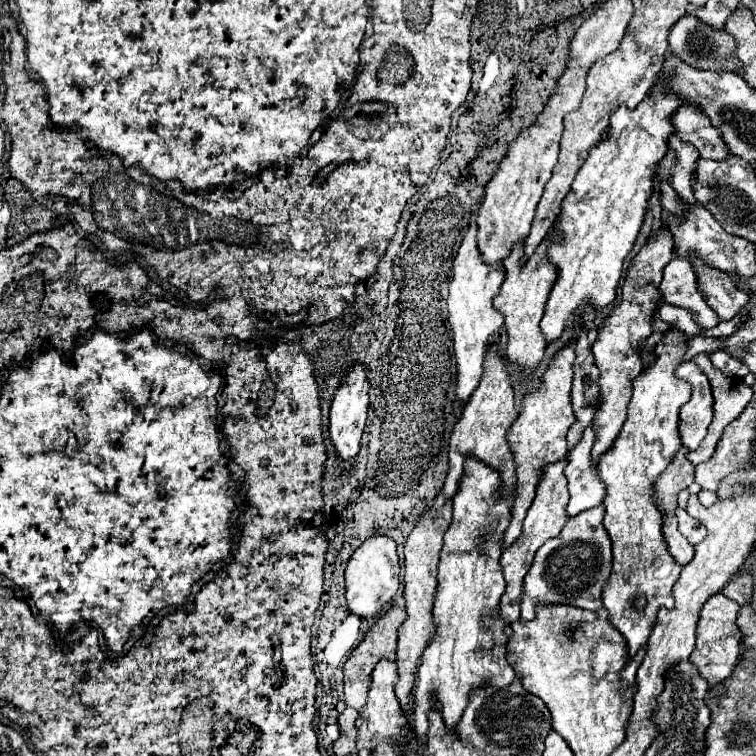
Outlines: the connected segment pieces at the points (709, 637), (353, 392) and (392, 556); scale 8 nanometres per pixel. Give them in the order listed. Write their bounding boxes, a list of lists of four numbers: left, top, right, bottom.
[[691,592,741,684],[329,366,369,466],[345,534,399,618]]

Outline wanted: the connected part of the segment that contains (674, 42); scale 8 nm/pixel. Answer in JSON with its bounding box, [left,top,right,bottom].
[669,14,743,72]

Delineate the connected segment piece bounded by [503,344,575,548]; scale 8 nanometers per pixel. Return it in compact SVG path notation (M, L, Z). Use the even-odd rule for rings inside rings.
M569 344L567 348L563 348L561 352L555 354L555 358L551 360L545 376L543 376L543 384L541 388L533 390L533 394L525 396L523 404L521 404L521 412L519 418L513 422L511 430L509 430L509 446L515 458L515 474L517 474L517 496L511 508L511 524L503 534L503 548L509 548L519 536L521 536L521 524L523 518L535 498L535 490L537 484L543 476L543 470L547 464L553 462L561 462L567 460L567 430L571 428L571 424L575 422L573 410L571 410L571 382L573 382L573 362L575 362L575 344Z

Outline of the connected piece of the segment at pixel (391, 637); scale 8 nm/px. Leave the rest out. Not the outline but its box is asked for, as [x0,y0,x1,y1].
[343,608,405,712]

